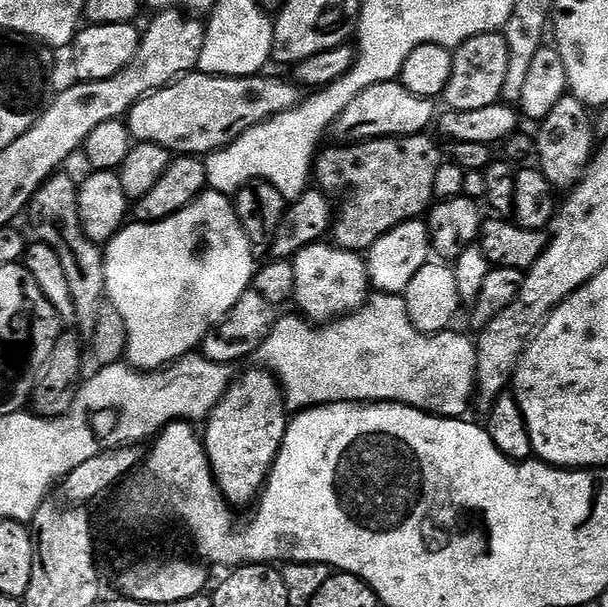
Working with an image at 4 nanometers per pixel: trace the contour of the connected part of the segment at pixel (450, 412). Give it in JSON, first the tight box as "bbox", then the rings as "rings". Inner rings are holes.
{"bbox":[255,293,477,418],"rings":[[[374,293],[354,314],[314,324],[304,317],[281,318],[273,323],[267,340],[257,349],[255,358],[277,379],[285,396],[286,407],[300,412],[311,406],[332,402],[402,402],[428,414],[459,418],[475,398],[477,348],[461,334],[442,332],[420,334],[411,324],[407,304],[400,294]]]}

